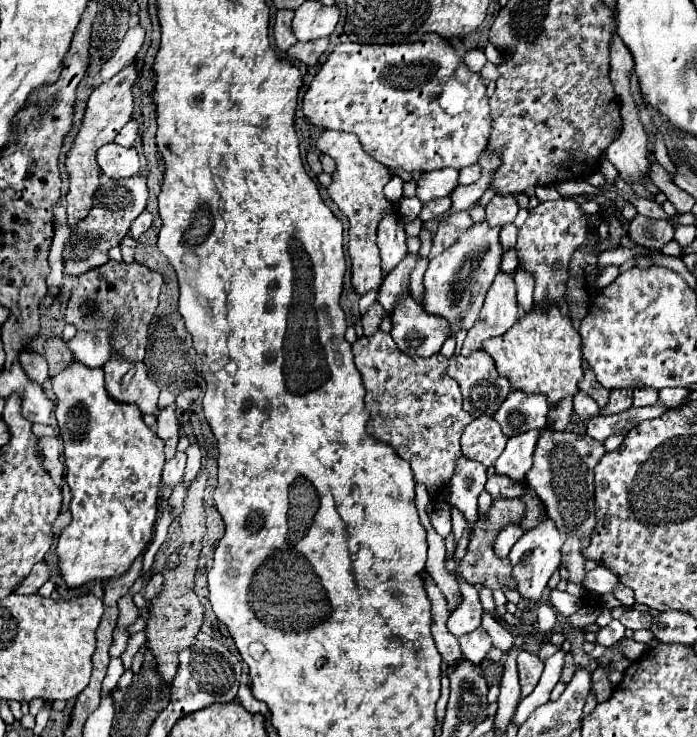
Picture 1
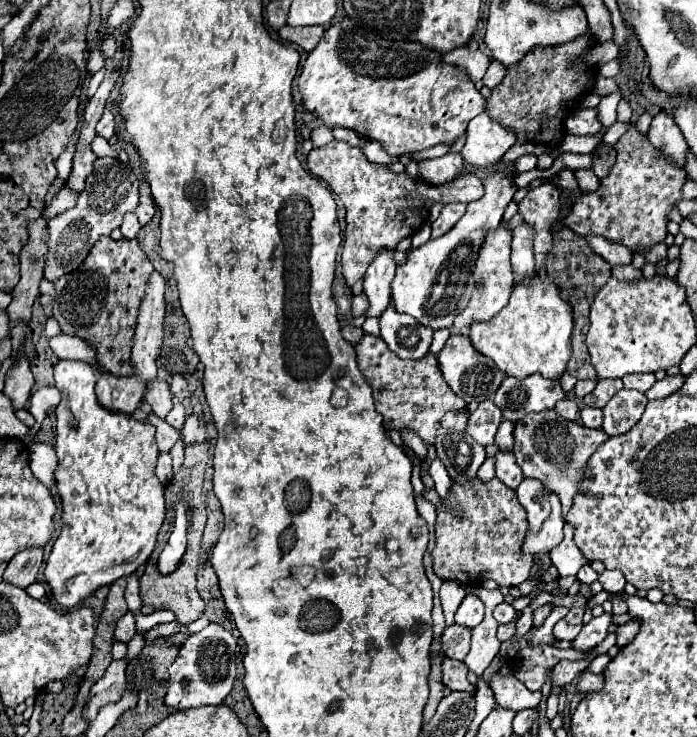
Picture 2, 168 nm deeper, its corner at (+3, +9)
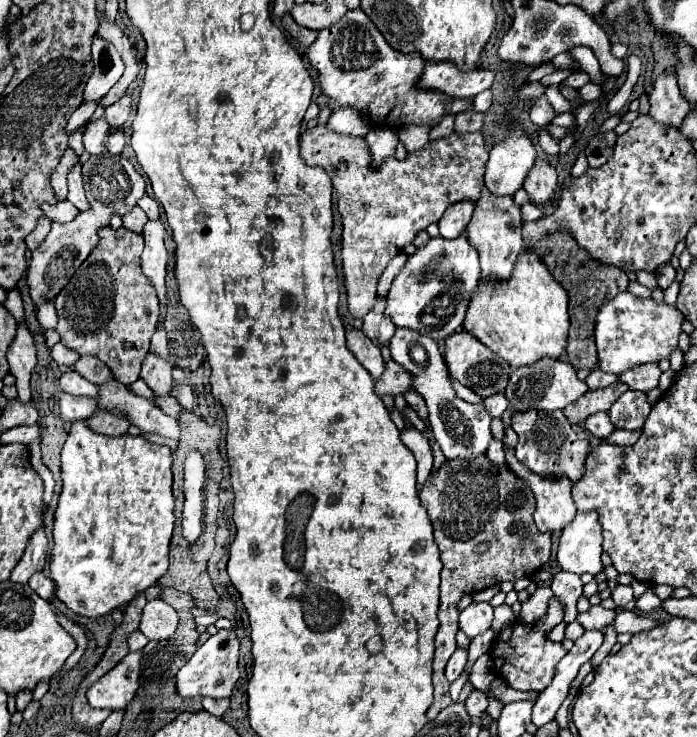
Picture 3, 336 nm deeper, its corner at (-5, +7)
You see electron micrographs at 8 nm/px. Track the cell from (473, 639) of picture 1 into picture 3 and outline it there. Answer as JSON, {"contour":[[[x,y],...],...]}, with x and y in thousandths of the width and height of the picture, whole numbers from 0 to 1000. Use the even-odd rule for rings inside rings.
{"contour":[[[654,879],[654,885],[648,887],[648,893],[640,901],[640,920],[646,925],[651,925],[660,917],[660,912],[666,909],[669,898],[671,898],[671,882],[669,879]]]}

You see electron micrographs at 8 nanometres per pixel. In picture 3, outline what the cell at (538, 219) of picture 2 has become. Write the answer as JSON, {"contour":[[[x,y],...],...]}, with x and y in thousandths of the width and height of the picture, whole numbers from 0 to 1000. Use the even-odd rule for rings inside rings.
{"contour":[[[769,217],[752,247],[752,258],[766,277],[783,277],[786,271],[792,271],[795,261],[801,258],[801,236],[795,225],[789,225],[783,217]]]}

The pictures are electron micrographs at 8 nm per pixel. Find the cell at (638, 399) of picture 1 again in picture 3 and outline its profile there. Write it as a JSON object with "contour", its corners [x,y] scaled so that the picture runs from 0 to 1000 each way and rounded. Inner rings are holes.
{"contour":[[[924,494],[915,499],[907,499],[901,505],[895,505],[890,510],[892,518],[898,518],[907,529],[918,529],[918,532],[933,532],[935,526],[944,524],[944,513],[947,513],[947,499],[944,494]]]}

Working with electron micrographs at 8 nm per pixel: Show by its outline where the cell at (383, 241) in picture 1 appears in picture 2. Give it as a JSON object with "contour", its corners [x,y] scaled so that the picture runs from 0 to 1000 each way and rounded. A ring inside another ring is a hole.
{"contour":[[[548,339],[542,345],[542,350],[537,350],[537,355],[528,361],[525,374],[522,374],[522,396],[531,407],[531,418],[525,421],[525,431],[537,429],[545,431],[548,423],[557,418],[560,412],[560,383],[562,383],[562,372],[568,366],[568,355],[565,355],[565,339]]]}

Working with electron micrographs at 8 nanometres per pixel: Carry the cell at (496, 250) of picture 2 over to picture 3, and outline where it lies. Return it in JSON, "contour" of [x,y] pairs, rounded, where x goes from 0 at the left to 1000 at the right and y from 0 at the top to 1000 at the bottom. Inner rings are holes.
{"contour":[[[694,255],[689,271],[683,274],[680,293],[677,293],[674,304],[671,304],[671,326],[686,339],[689,361],[692,361],[692,380],[697,380],[697,377],[729,380],[729,374],[735,374],[743,345],[749,342],[746,309],[749,309],[746,280],[740,280],[732,266],[723,266],[723,269],[706,266]]]}

